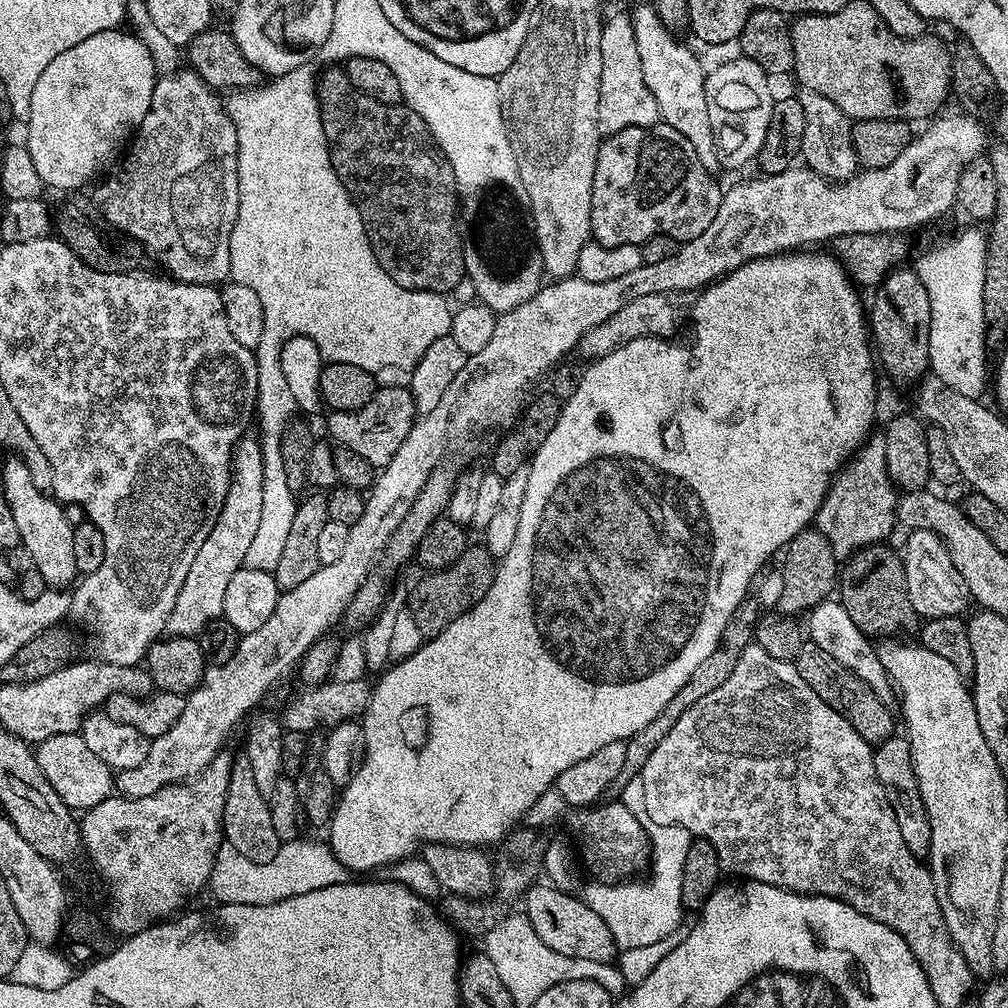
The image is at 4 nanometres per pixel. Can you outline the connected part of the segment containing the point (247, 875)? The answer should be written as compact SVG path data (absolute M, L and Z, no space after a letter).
M297 838L281 843L278 854L270 862L250 862L246 854L238 854L234 846L221 843L216 851L214 866L210 870L207 891L212 892L216 904L245 904L256 906L270 902L282 902L298 894L310 894L310 890L322 890L322 886L343 884L346 869L333 854L331 847L323 839L304 840Z

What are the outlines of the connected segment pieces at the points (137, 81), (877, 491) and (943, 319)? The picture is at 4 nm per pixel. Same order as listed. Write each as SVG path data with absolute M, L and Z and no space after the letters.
M128 30L99 32L78 42L78 46L70 46L70 50L62 50L62 54L42 70L42 78L34 82L34 94L30 94L28 120L36 120L37 146L48 148L47 187L80 188L90 183L112 159L115 161L125 151L142 118L146 118L157 79L150 50Z
M873 434L864 441L862 447L845 463L844 467L836 474L828 492L824 496L822 506L816 512L814 527L821 532L830 542L830 550L838 558L852 556L871 544L885 543L892 532L892 527L897 527L896 505L898 503L898 489L893 484L890 474L886 470L886 442L883 435Z
M968 228L961 236L948 240L945 244L936 244L928 248L914 263L914 271L922 278L922 286L926 286L926 294L930 294L930 372L940 376L950 390L968 392L968 368L980 368L988 360L990 345L986 339L984 323L984 303L982 302L982 286L986 274L986 258L988 257L988 237L976 228Z

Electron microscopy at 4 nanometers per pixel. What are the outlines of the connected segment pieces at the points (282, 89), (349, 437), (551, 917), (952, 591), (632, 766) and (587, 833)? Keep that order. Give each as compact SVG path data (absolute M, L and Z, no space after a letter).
M305 66L290 70L257 87L233 91L229 95L232 97L226 100L228 116L238 134L240 191L238 218L234 222L234 234L230 234L231 279L242 286L250 286L250 290L258 294L264 319L262 338L254 349L258 366L254 412L257 417L260 415L258 439L264 459L262 522L258 522L254 542L250 542L250 550L246 550L244 559L247 567L263 572L272 572L278 566L278 557L290 534L290 522L294 522L298 503L297 493L292 492L286 482L286 466L280 445L284 432L298 412L294 394L290 394L286 386L286 374L282 374L280 355L284 343L291 336L305 336L318 346L325 361L362 366L362 370L380 374L383 368L412 370L438 338L452 331L453 309L448 308L444 301L447 299L441 293L419 292L398 286L398 282L394 282L378 262L356 203L336 177L330 162L316 97L318 76L310 69Z
M381 387L374 394L374 398L370 398L370 402L362 406L362 410L332 412L329 417L328 432L333 436L331 439L337 445L340 443L341 449L358 454L358 458L366 458L366 462L371 464L373 469L379 470L390 462L390 458L394 458L394 453L398 451L398 446L402 446L406 434L410 434L418 419L418 411L415 399L407 387Z
M533 886L522 899L523 906L528 907L528 921L534 926L534 932L542 938L542 942L570 958L590 958L595 962L613 963L618 956L618 947L610 930L607 929L606 922L580 898L575 899L572 908L556 908L560 900L555 895L560 897L551 887Z
M917 528L909 531L907 535L908 545L902 548L902 559L906 574L906 590L910 594L910 606L914 606L917 617L933 620L965 613L967 604L970 604L965 580L957 577L956 588L948 588L947 578L940 576L940 568L946 568L946 570L952 568L952 560L948 557L948 548L943 540L935 532L929 532L927 528Z
M749 594L742 602L738 602L738 610L734 610L734 614L730 614L730 622L726 622L726 630L722 630L722 638L718 642L714 654L710 654L710 658L706 658L706 662L702 662L702 666L698 666L698 670L694 670L690 682L686 682L686 686L682 686L682 690L678 690L678 694L674 694L674 698L670 698L670 702L666 702L666 706L662 710L662 714L658 714L658 718L654 718L654 722L650 722L650 726L646 726L646 730L638 730L638 734L634 734L631 740L627 741L626 762L622 773L616 779L617 787L623 787L634 776L640 775L641 770L646 766L646 758L650 758L650 754L654 754L658 742L662 742L662 738L666 738L670 726L674 726L674 722L678 722L678 718L683 712L690 710L690 706L694 706L694 702L698 702L698 698L706 698L706 694L718 690L718 686L722 686L722 682L726 682L726 678L730 678L730 674L734 674L734 666L738 666L738 658L742 658L746 646L753 643L756 623L759 622L761 615L762 607L755 595Z
M621 802L603 804L593 807L587 813L589 816L585 818L584 829L580 832L579 859L583 867L585 864L586 867L593 868L601 881L619 882L625 878L635 877L637 875L635 872L643 864L645 867L650 856L649 838L645 825L643 823L640 825L641 817Z

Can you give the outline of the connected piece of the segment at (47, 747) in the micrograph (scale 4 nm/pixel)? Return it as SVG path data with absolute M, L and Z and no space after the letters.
M79 733L52 735L37 745L35 754L46 780L73 811L88 811L113 795L115 787L113 769L106 766L102 758L87 748L86 740Z

